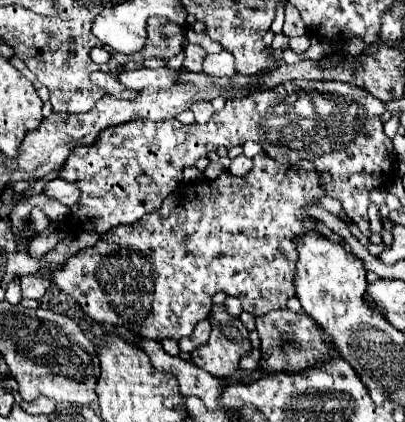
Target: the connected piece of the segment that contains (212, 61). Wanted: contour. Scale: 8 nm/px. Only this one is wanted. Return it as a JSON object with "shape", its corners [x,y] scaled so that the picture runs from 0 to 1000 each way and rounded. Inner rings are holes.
{"shape":[[[541,123],[541,128],[516,128],[501,147],[506,175],[536,180],[536,185],[570,185],[580,180],[580,137],[565,123]]]}

